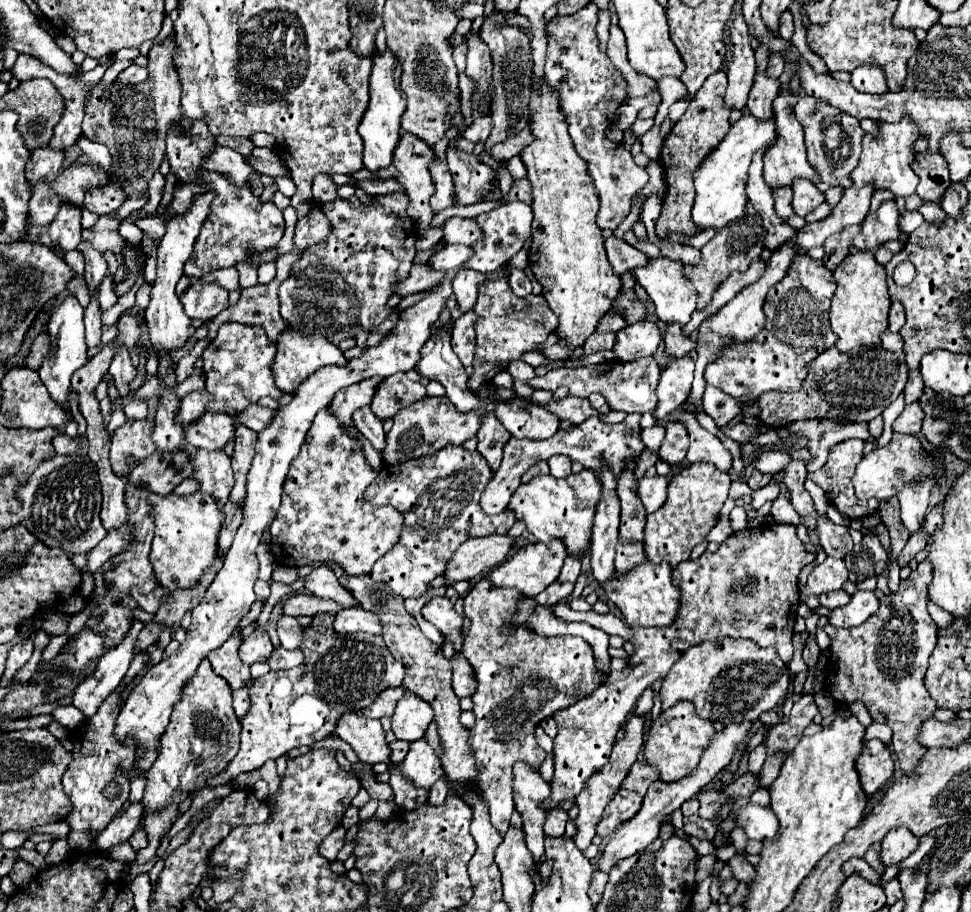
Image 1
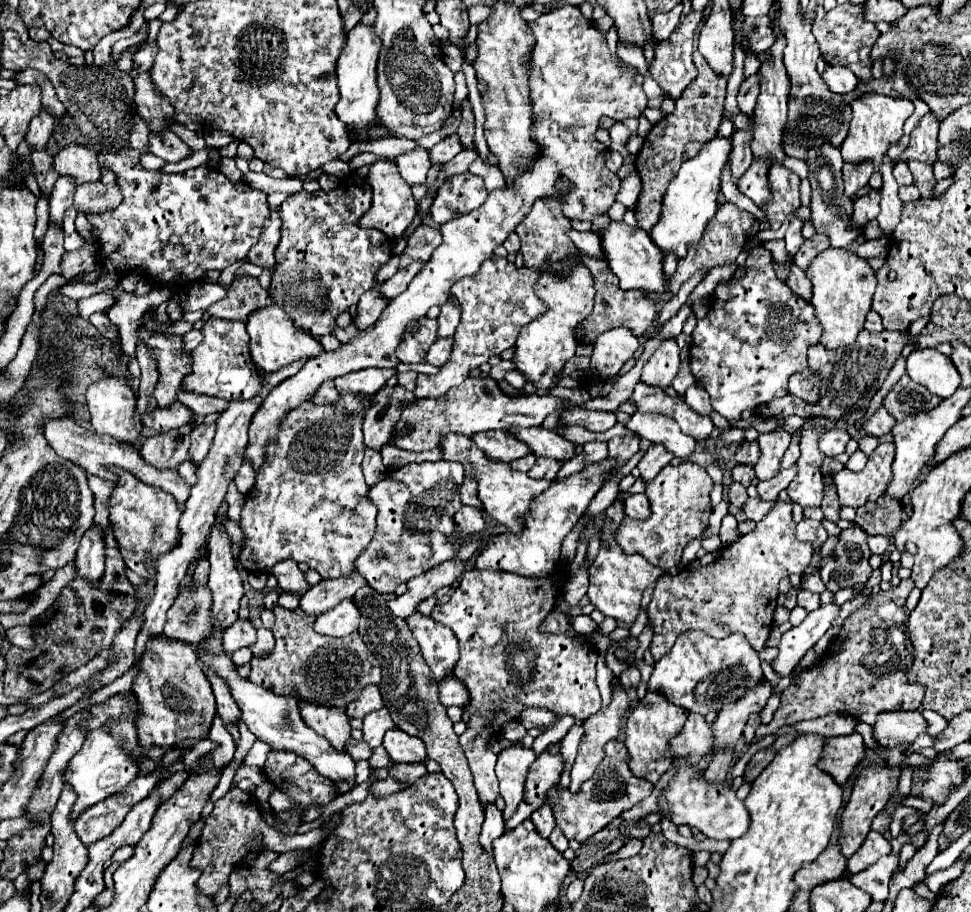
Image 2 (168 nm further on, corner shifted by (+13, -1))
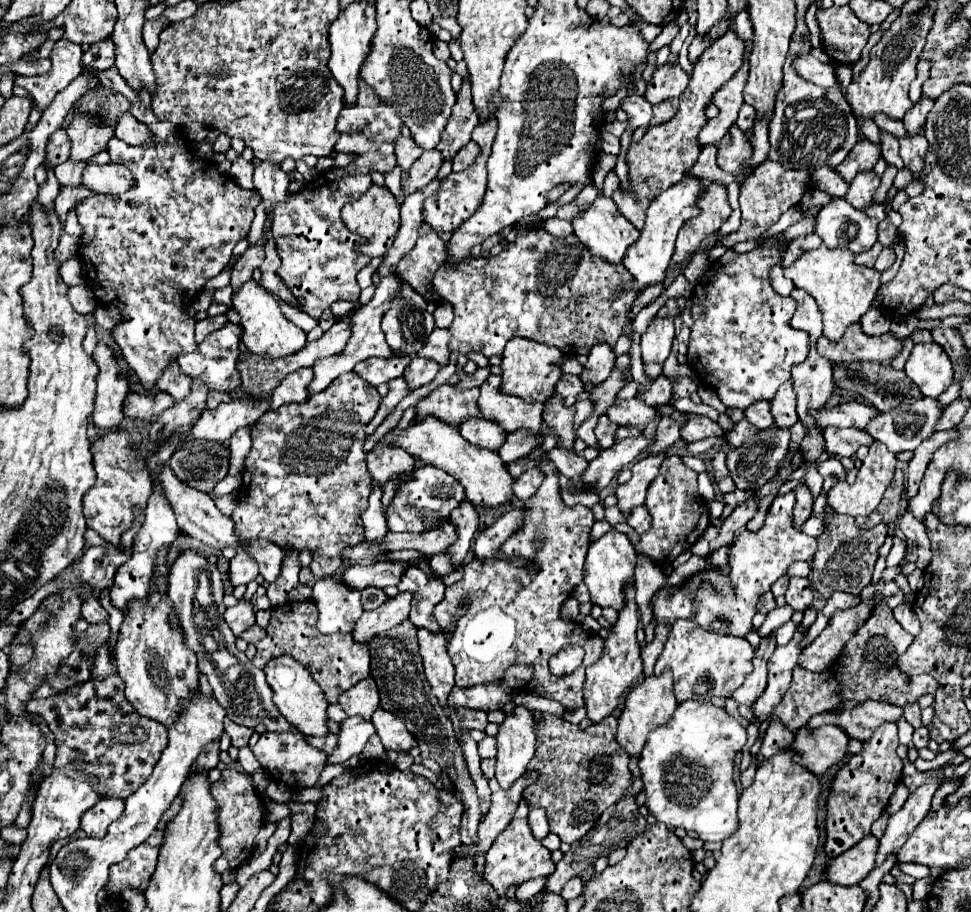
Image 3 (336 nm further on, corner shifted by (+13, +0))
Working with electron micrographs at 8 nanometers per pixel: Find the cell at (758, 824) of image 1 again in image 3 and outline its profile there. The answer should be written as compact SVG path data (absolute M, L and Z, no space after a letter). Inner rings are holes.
M686 700L684 704L678 704L672 720L648 736L648 744L638 762L644 778L644 792L648 796L646 808L650 814L666 826L680 826L688 832L696 832L704 842L724 842L730 838L738 828L738 790L732 780L734 756L742 750L744 742L746 730L738 720L730 718L724 708L704 700Z

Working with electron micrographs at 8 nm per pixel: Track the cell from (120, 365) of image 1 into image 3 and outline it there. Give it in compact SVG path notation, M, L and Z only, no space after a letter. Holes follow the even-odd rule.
M84 186L62 188L62 190L60 190L54 206L56 206L56 214L58 214L58 218L60 218L62 230L64 230L64 226L66 226L66 214L68 214L70 210L74 210L74 208L76 208L84 198L88 198L88 196L90 196L90 192L88 192L88 188L84 188Z

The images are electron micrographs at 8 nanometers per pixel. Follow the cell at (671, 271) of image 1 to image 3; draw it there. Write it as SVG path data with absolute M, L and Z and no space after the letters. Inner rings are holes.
M600 196L596 198L596 202L578 218L572 220L574 226L574 234L578 236L578 240L598 258L610 262L610 264L622 264L626 250L640 238L640 232L618 212L616 204L612 198Z

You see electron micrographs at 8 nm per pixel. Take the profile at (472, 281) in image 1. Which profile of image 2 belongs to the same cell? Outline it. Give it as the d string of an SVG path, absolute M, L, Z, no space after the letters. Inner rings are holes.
M450 299L442 305L442 311L438 315L438 339L442 337L454 337L454 331L460 323L460 307L456 299Z

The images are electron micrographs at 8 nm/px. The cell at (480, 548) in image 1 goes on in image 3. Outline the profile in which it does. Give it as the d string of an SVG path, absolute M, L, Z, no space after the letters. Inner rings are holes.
M400 592L396 598L390 598L382 606L364 612L364 616L360 616L360 620L356 622L356 628L352 630L354 638L366 644L372 636L404 622L408 618L412 598L414 598L412 592Z

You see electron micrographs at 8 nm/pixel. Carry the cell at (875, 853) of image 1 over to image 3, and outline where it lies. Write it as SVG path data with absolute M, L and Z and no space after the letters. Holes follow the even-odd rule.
M882 724L872 734L872 740L864 742L864 748L858 754L854 754L836 774L832 782L832 794L828 798L828 816L826 816L828 840L824 852L828 858L836 858L842 852L850 850L852 846L856 846L858 840L870 834L872 822L884 812L902 776L902 760L898 758L896 748L898 748L896 724Z

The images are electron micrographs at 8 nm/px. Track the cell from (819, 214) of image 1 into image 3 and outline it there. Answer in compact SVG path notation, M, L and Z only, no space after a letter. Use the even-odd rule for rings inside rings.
M778 262L778 264L772 268L770 280L772 280L774 290L776 290L780 296L790 296L790 292L794 290L792 280L788 280L788 278L784 276L784 266L782 266L782 262Z

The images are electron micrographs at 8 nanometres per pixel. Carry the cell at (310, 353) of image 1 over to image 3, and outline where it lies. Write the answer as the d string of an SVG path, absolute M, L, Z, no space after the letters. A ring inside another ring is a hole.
M250 280L248 284L244 284L244 288L240 288L240 292L232 296L232 308L240 314L240 322L244 328L242 342L252 354L280 360L300 352L306 346L306 332L296 324L292 324L288 318L284 318L274 296L268 294L258 282Z

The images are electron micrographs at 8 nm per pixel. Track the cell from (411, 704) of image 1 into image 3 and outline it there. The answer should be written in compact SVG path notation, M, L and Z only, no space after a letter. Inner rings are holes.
M352 716L352 718L344 720L342 730L338 734L340 744L338 744L336 752L332 756L328 756L328 764L340 764L340 762L346 762L348 758L360 754L372 734L376 734L372 722L364 720L362 716Z

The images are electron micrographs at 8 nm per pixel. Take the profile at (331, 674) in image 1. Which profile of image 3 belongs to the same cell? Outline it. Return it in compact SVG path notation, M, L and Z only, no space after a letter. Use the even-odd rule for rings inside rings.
M312 600L274 608L270 624L266 628L268 636L256 642L256 656L252 664L264 670L272 658L288 654L312 672L312 678L322 686L326 700L330 704L338 704L340 694L344 694L356 682L370 676L370 654L368 654L368 646L356 642L352 634L334 634L334 636L320 634L316 630L316 616L318 616L318 610Z

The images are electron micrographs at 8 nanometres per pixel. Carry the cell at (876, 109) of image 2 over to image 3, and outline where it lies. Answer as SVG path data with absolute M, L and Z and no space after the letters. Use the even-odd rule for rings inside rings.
M918 12L916 16L904 16L904 20L896 18L890 30L882 36L882 40L870 50L868 66L864 68L858 80L850 82L844 94L858 120L874 120L874 116L878 114L902 120L906 110L912 108L912 102L908 98L908 86L916 78L918 56L922 52L930 26L932 26L932 12Z

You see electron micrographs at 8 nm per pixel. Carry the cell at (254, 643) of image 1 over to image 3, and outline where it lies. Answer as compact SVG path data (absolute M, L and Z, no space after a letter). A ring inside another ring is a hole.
M240 600L236 606L232 606L232 608L226 610L224 620L226 620L226 624L232 628L234 636L240 638L242 632L246 632L248 628L254 626L254 608L252 608L250 602Z

